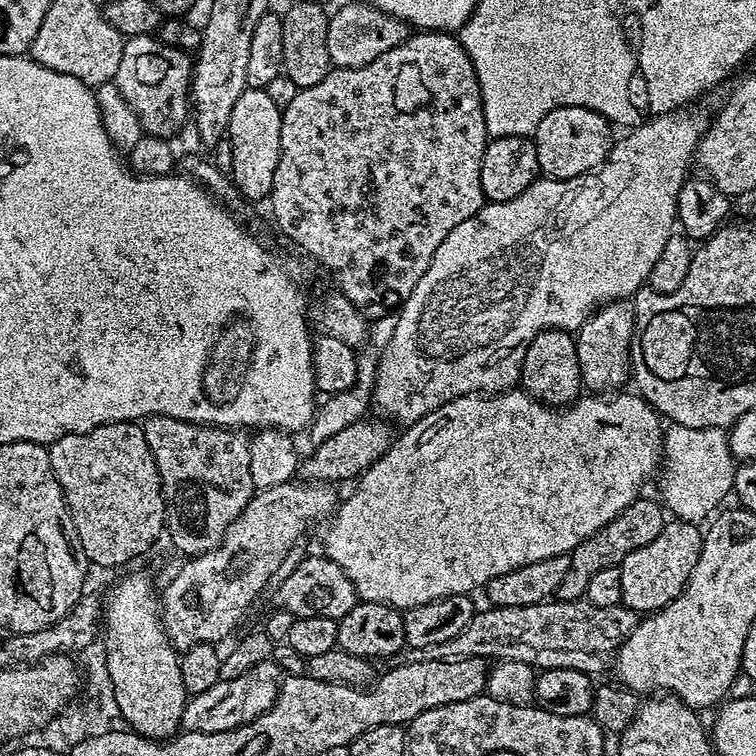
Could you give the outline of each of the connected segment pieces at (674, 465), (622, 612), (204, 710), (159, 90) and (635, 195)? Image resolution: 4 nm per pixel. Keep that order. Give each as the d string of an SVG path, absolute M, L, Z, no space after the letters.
M669 423L662 432L662 456L666 464L668 460L668 469L664 472L664 500L662 499L662 504L675 519L699 525L700 520L707 521L725 503L723 500L727 496L733 495L738 464L728 449L728 432L725 429L691 428Z
M555 598L534 606L502 606L501 608L485 607L485 612L473 611L470 622L454 634L447 642L437 642L434 646L421 648L408 648L403 653L403 663L410 662L462 662L466 658L478 658L495 662L497 660L513 660L526 662L533 669L569 668L582 670L589 674L597 674L604 667L609 667L610 661L615 657L616 651L622 646L624 639L636 629L638 613L624 607L623 604L614 606L594 606L586 599L557 600Z
M271 659L254 665L244 674L230 681L220 680L210 690L202 690L189 695L188 704L182 710L180 726L186 732L201 732L202 734L218 734L226 730L234 730L255 716L261 716L276 700L280 693L282 671Z
M155 35L125 39L114 83L122 90L122 98L126 98L138 114L147 135L172 138L187 120L189 123L193 67L193 57L187 51L172 48Z
M688 110L667 112L636 125L624 134L628 136L622 137L621 140L619 137L613 143L607 160L593 172L587 172L569 180L538 178L530 186L526 186L526 190L522 190L518 198L510 198L501 204L485 203L484 207L478 210L478 214L458 222L458 226L454 226L454 230L450 230L450 234L442 238L442 246L434 250L434 258L430 258L430 266L426 274L418 278L418 286L414 286L414 290L405 298L404 303L399 305L398 326L395 327L394 336L379 353L376 362L376 380L371 390L371 403L375 411L381 412L377 413L385 421L395 422L397 425L400 423L400 426L416 424L426 414L438 410L446 402L459 396L499 394L515 389L520 378L520 367L522 358L526 354L526 346L530 346L535 336L555 328L563 332L575 333L592 317L592 313L597 308L615 300L629 299L635 296L636 291L647 285L648 275L658 259L658 254L665 249L667 240L674 235L674 229L678 224L676 195L689 175L688 163L690 165L693 163L696 148L710 123L709 117L704 117L700 112L684 111Z

